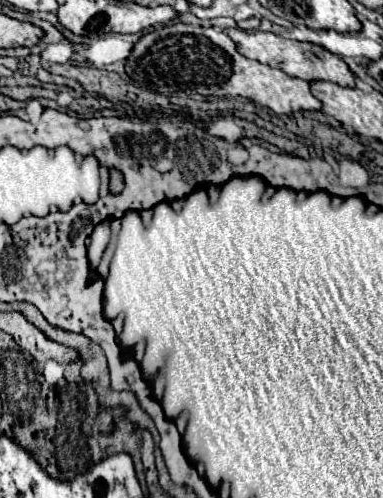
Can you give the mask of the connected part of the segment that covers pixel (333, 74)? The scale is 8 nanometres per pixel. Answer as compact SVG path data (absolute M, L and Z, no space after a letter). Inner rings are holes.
M238 27L224 29L224 33L236 43L238 53L242 53L248 59L256 59L260 63L266 63L270 67L278 67L284 73L288 73L290 77L298 77L298 79L304 79L304 81L322 79L322 81L332 81L332 83L338 83L338 85L354 87L354 75L348 69L348 65L338 55L326 51L320 45L302 43L302 41L294 41L294 39L284 39L280 35L264 33L264 31L244 31L244 29L238 29Z

